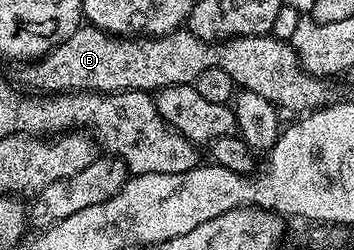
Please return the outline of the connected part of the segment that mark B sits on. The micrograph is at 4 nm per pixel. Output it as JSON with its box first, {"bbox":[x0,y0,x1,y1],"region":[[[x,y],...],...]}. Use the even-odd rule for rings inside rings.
{"bbox":[20,24,334,115],"region":[[[85,24],[83,27],[76,29],[74,35],[70,35],[60,45],[55,45],[49,53],[44,54],[43,57],[25,64],[24,69],[20,73],[20,77],[29,85],[28,89],[35,91],[40,95],[57,94],[57,93],[114,93],[130,91],[131,89],[147,90],[147,91],[159,91],[166,87],[174,87],[175,85],[191,85],[195,82],[198,75],[202,75],[202,71],[206,71],[206,67],[222,67],[222,71],[226,71],[226,75],[230,75],[230,79],[240,89],[246,91],[254,91],[254,95],[262,95],[262,99],[266,99],[270,103],[274,103],[281,110],[287,111],[289,109],[292,115],[303,115],[305,113],[311,113],[314,109],[323,109],[324,106],[333,104],[334,96],[332,97],[332,85],[331,80],[315,77],[307,73],[302,67],[302,63],[298,59],[298,55],[292,50],[291,44],[287,41],[279,41],[277,37],[271,35],[265,35],[263,37],[232,37],[229,41],[203,41],[194,36],[193,33],[189,33],[187,28],[181,27],[175,29],[173,33],[167,33],[161,37],[146,37],[143,35],[133,35],[131,37],[121,37],[119,35],[113,35],[111,33],[104,33],[101,29],[96,29],[90,24]]]}

